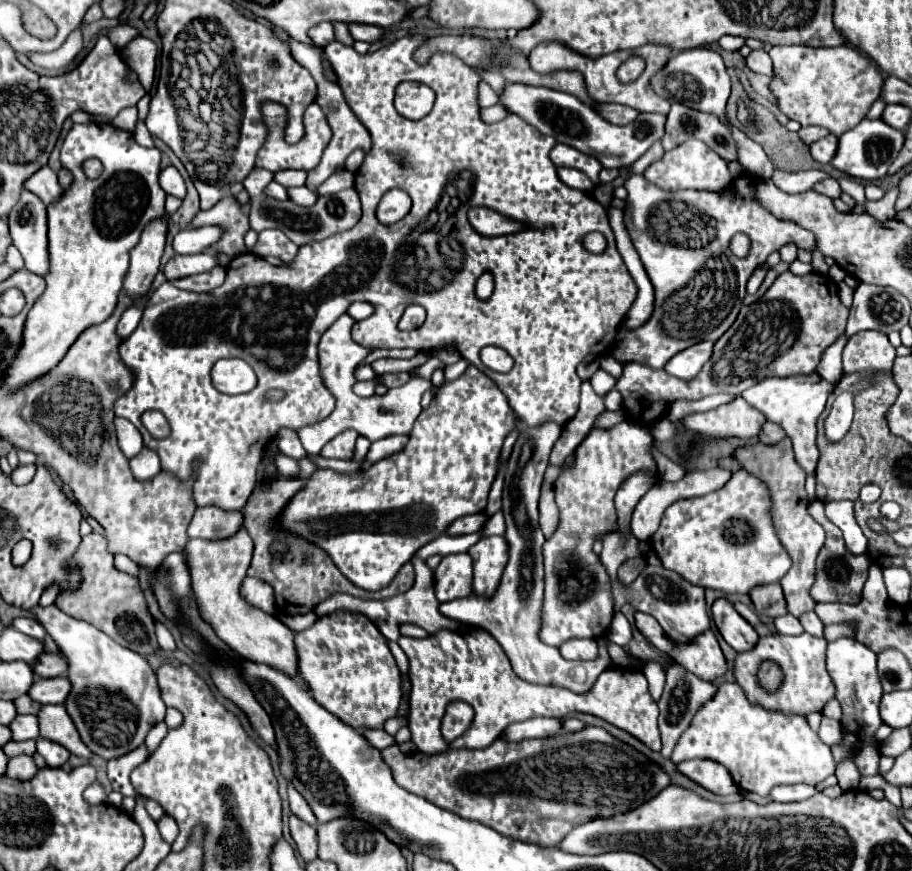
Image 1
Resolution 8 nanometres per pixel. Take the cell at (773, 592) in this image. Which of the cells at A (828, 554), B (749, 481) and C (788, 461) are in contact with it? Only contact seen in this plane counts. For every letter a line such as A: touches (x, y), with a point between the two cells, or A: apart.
A: apart
B: touches (762, 585)
C: touches (784, 596)

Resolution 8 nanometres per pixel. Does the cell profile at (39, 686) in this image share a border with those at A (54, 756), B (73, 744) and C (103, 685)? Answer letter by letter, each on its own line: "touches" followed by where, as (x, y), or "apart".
A: apart
B: touches (53, 703)
C: touches (71, 688)

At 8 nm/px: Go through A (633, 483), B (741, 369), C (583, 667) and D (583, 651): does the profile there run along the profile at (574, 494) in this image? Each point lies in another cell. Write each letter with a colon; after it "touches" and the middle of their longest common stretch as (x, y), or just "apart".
A: touches (619, 488)
B: touches (638, 423)
C: touches (542, 601)
D: touches (577, 638)

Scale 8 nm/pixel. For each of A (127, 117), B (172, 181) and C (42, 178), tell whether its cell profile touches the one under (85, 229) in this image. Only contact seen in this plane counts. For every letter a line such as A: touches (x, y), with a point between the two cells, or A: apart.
A: touches (121, 128)
B: touches (161, 184)
C: touches (57, 200)

